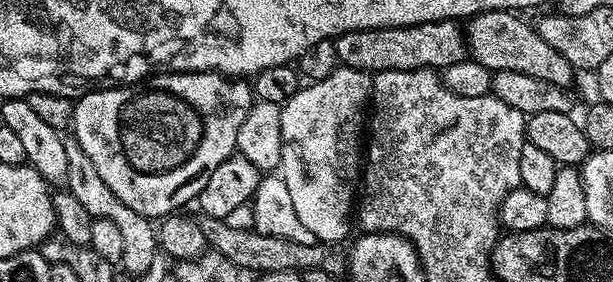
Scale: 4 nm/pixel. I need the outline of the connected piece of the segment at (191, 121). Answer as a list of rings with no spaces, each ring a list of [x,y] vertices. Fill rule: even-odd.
[[[178,71],[176,73],[157,73],[148,81],[140,85],[126,85],[123,87],[107,87],[104,89],[94,89],[82,95],[73,104],[73,126],[71,128],[72,138],[76,139],[78,145],[91,157],[91,162],[95,165],[99,177],[103,177],[103,182],[127,205],[127,209],[135,209],[135,213],[146,215],[151,221],[160,221],[167,215],[171,215],[182,210],[184,203],[192,204],[203,185],[207,185],[207,177],[223,165],[230,155],[237,151],[236,138],[239,134],[239,127],[246,120],[248,111],[252,109],[255,96],[252,86],[244,78],[221,75],[218,71]]]

